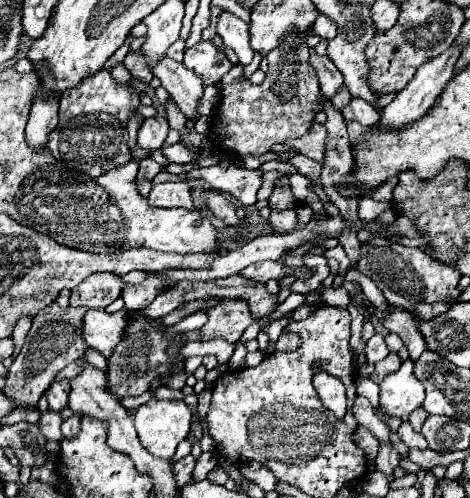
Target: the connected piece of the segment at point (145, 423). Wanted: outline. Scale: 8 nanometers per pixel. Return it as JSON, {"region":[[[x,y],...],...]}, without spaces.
{"region":[[[156,400],[142,404],[136,410],[134,426],[142,446],[158,456],[170,460],[176,446],[190,432],[190,408],[182,400]]]}

